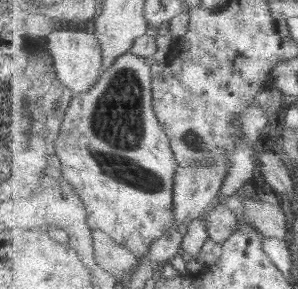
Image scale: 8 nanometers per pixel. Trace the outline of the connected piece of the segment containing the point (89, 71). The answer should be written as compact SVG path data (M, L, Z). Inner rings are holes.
M57 28L48 34L48 48L55 56L55 69L59 79L77 95L88 92L99 82L103 73L103 49L96 32L71 31Z

